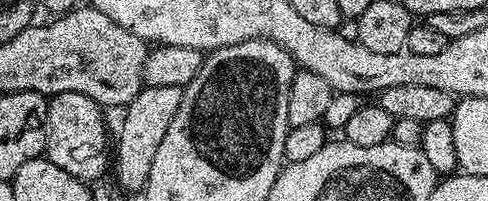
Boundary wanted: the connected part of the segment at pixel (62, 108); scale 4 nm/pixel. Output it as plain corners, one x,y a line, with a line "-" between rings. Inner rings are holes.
59,93
49,99
47,125
47,157
59,169
71,173
77,179
94,181
111,163
111,131
105,128
105,115
100,103
83,97
83,93

